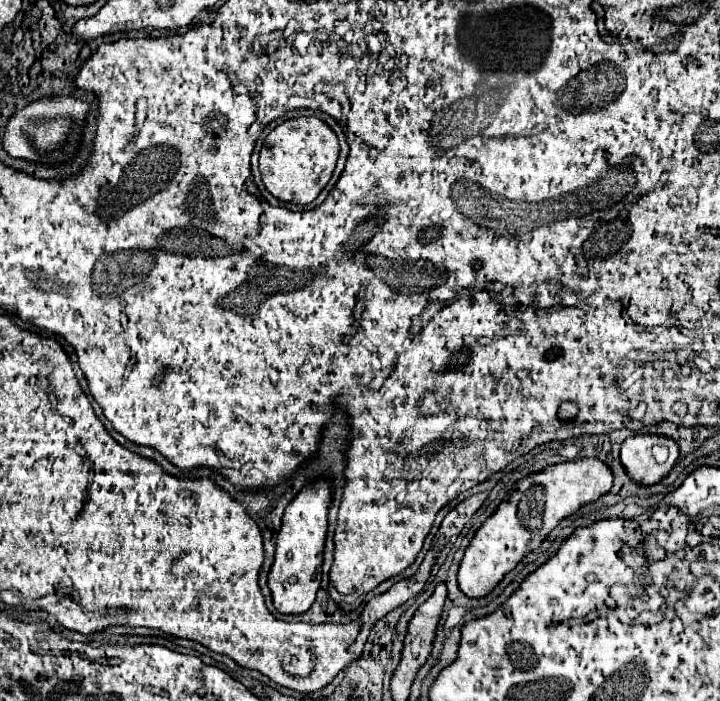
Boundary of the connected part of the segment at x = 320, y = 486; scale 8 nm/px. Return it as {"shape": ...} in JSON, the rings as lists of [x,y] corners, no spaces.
{"shape":[[[318,480],[304,488],[296,500],[284,512],[282,530],[276,540],[276,556],[274,564],[268,572],[268,586],[272,592],[274,606],[280,614],[302,614],[306,612],[316,598],[320,588],[320,566],[322,566],[322,550],[328,530],[328,508],[330,508],[330,482]]]}

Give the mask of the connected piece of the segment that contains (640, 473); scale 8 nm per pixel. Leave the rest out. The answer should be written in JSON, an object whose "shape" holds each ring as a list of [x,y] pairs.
{"shape":[[[636,434],[624,440],[620,462],[632,482],[638,486],[654,486],[678,462],[678,444],[666,436]]]}

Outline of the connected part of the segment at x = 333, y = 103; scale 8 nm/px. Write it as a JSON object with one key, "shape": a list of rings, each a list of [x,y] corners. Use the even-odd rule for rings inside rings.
{"shape":[[[326,98],[326,106],[323,106],[323,108],[320,108],[320,110],[329,114],[338,122],[342,118],[342,108],[337,100]]]}

